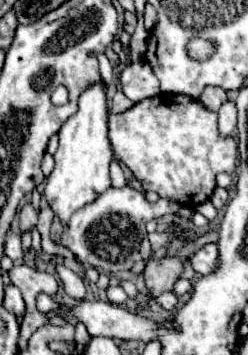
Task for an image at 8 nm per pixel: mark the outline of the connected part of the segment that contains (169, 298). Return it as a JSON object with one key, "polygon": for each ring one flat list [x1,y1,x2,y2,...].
{"polygon":[[162,293,162,295,158,296,154,299,162,309,166,309,166,311,170,311,170,313,174,313,174,309,176,309,176,305,178,305,178,299,176,299,176,295,174,293]]}

